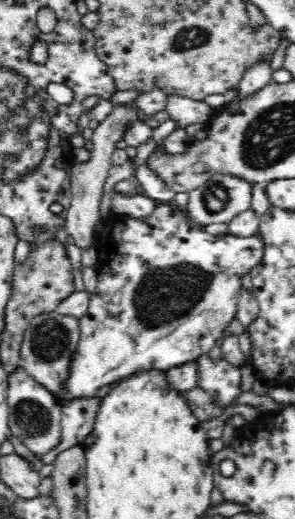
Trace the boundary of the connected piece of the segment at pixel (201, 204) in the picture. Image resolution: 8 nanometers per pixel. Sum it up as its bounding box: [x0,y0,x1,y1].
[187,172,254,226]

